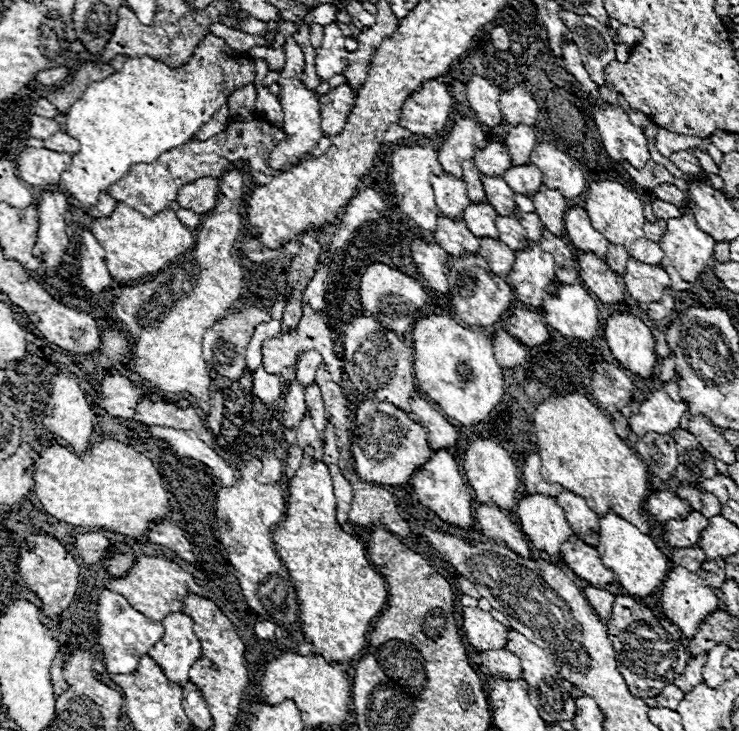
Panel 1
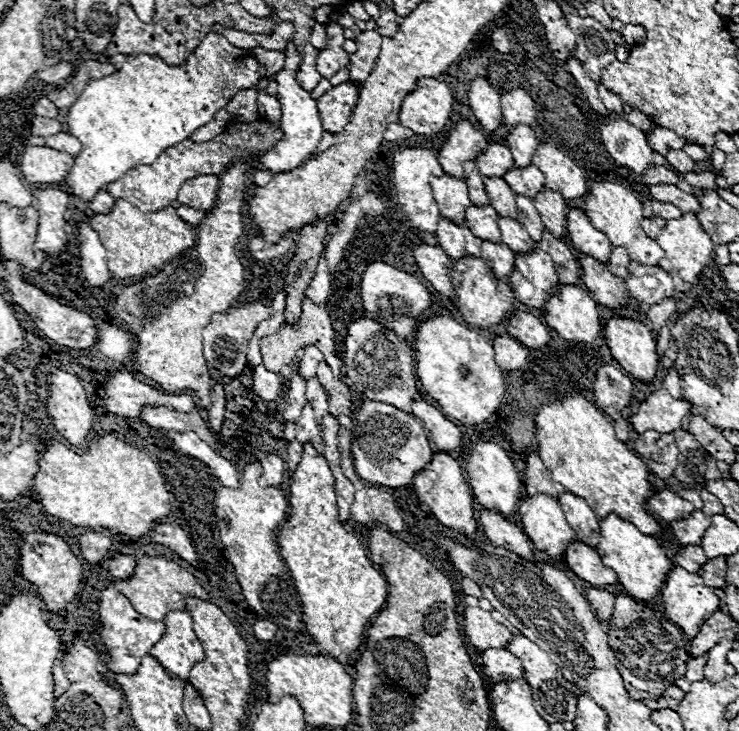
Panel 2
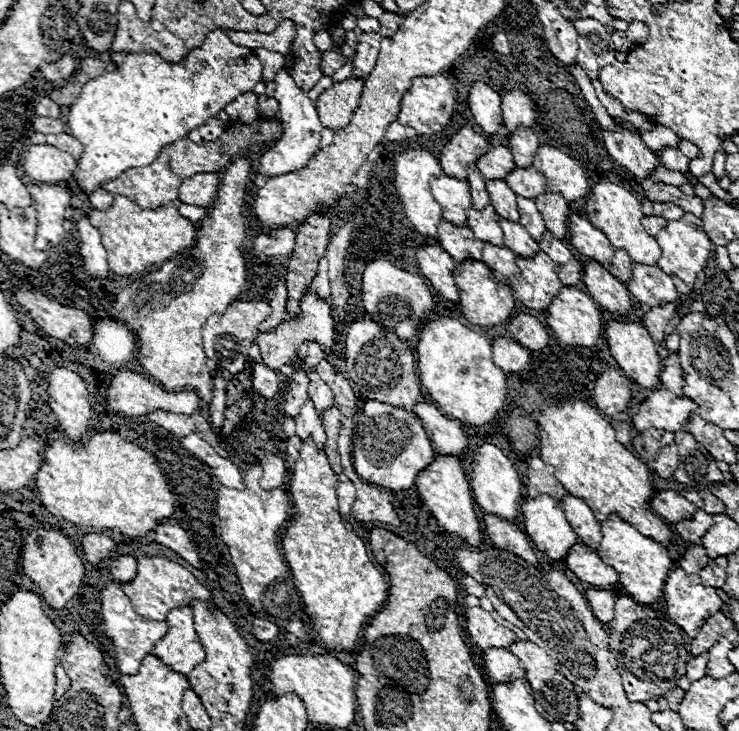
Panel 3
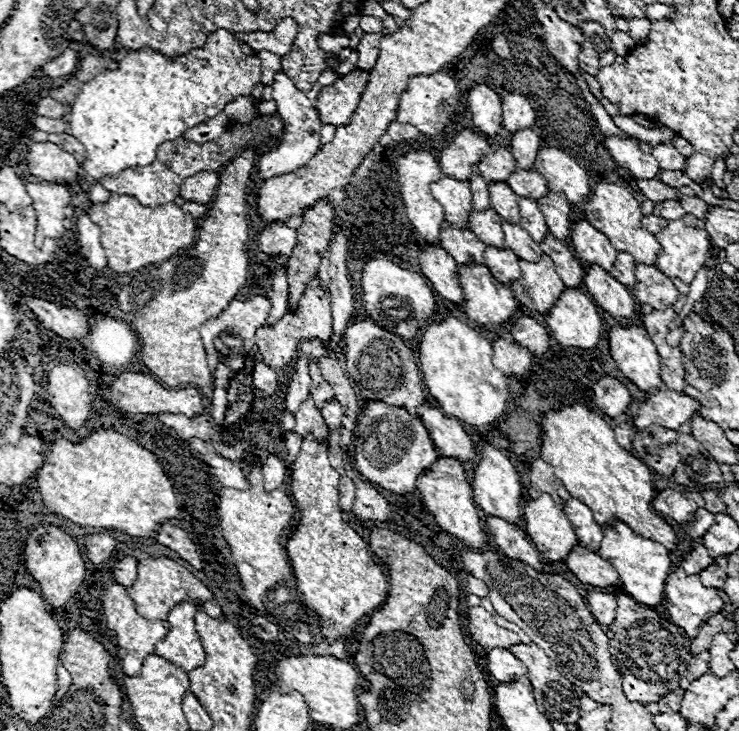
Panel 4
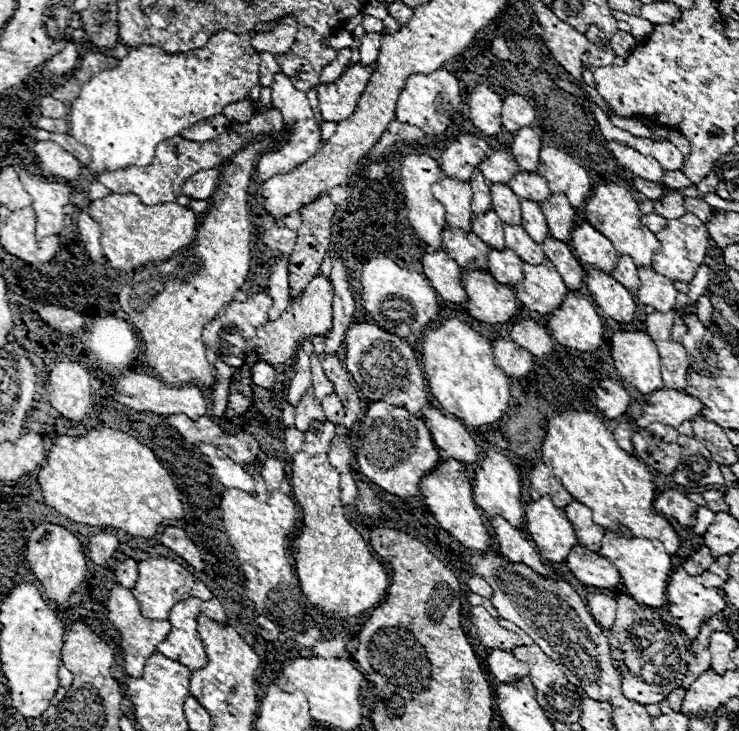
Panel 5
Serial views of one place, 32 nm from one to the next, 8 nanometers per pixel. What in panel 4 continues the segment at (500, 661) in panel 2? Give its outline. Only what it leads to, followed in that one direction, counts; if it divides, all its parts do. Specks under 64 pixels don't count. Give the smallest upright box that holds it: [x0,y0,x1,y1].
[486,648,526,682]

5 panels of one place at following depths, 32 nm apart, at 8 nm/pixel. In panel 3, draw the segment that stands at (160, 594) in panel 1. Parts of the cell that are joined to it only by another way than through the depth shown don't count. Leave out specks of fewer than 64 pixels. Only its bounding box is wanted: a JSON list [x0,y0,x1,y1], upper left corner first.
[120,558,210,620]

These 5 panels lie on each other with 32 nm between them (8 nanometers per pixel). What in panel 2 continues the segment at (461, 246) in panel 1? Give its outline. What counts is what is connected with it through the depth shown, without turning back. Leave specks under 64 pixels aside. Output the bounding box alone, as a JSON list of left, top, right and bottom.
[436,218,482,258]

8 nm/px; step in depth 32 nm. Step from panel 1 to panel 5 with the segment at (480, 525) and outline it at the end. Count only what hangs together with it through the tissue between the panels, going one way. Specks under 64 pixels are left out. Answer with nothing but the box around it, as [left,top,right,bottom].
[490,516,546,574]

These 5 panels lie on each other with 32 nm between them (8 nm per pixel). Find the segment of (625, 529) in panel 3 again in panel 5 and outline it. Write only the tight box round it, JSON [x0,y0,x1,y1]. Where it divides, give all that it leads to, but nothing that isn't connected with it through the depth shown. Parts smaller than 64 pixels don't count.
[598,530,672,608]

